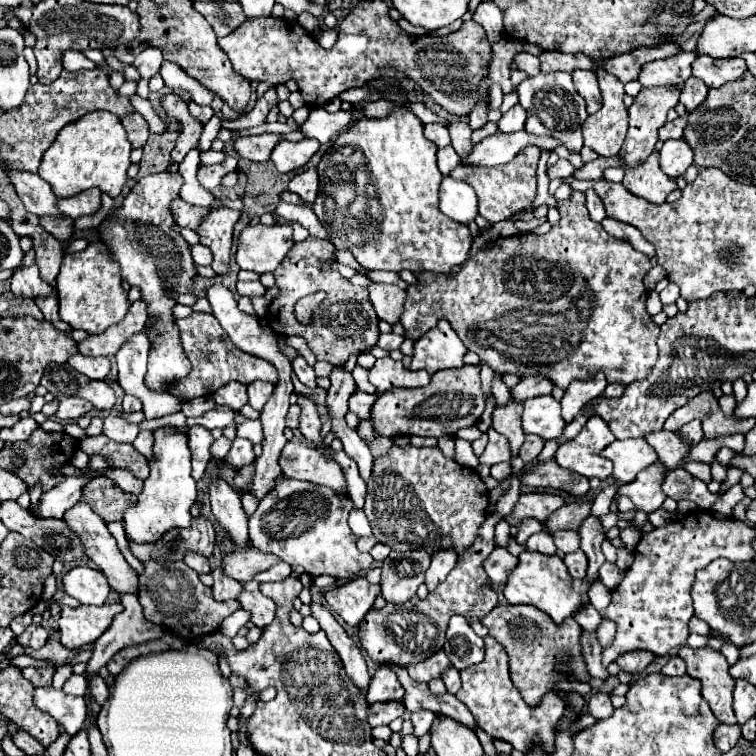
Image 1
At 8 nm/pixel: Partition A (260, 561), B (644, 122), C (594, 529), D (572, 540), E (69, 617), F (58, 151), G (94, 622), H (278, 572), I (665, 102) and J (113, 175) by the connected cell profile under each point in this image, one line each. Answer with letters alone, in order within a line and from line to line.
A
B I
C
D
E G
F J
H

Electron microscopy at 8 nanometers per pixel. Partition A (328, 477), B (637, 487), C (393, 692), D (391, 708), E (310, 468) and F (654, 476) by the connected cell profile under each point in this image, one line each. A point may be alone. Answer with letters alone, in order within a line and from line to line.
A E
B F
C
D

